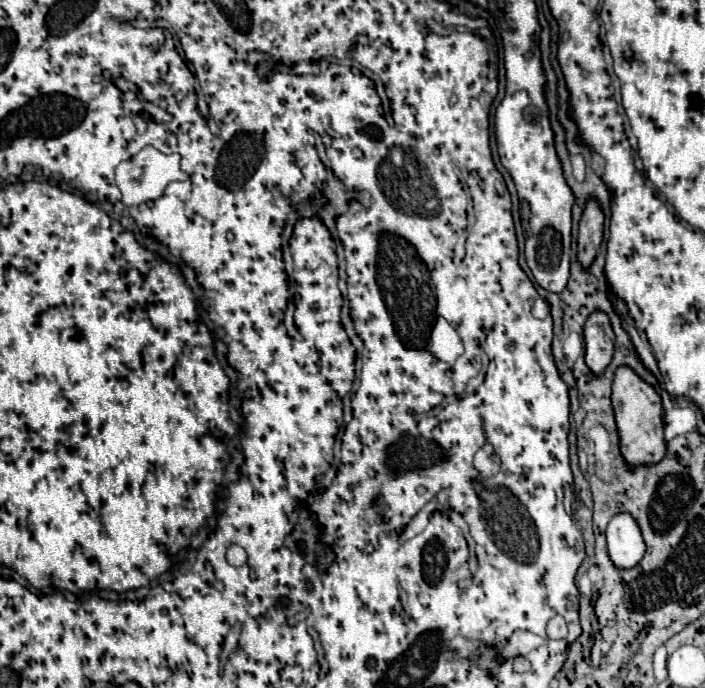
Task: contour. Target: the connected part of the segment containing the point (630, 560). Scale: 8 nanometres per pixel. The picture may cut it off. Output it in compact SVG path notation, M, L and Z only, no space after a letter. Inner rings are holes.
M627 512L615 514L607 526L609 556L617 568L633 568L645 556L645 542L635 518Z

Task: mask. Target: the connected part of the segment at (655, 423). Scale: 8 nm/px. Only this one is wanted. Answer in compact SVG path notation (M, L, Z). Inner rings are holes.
M619 366L613 380L613 408L617 430L621 436L621 454L629 466L657 464L665 456L663 440L663 406L661 396L651 384L641 380L631 366Z

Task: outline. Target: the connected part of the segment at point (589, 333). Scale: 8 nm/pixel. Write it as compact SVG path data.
M601 310L589 314L585 322L585 362L595 372L601 374L613 358L615 334L609 324L609 316Z

